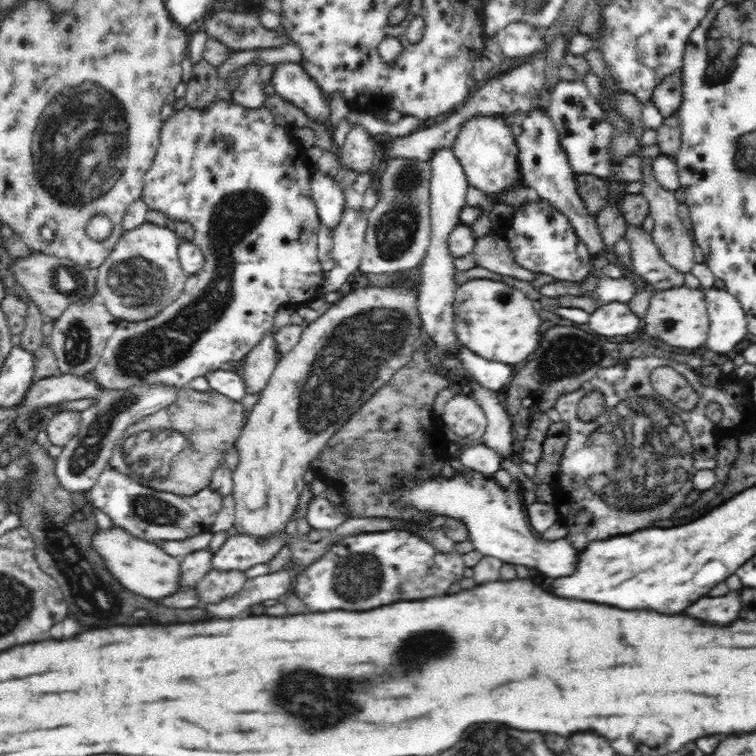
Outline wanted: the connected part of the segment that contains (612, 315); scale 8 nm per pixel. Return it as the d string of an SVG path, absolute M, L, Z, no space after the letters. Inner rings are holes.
M613 300L596 308L589 316L586 327L591 332L614 337L628 336L642 328L643 319L630 309L628 303Z

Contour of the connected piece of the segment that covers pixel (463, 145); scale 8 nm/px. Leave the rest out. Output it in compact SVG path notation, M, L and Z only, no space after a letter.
M474 116L466 120L451 148L458 164L464 169L469 184L487 194L493 203L499 199L499 192L522 183L517 171L516 138L510 125L505 123L504 116Z

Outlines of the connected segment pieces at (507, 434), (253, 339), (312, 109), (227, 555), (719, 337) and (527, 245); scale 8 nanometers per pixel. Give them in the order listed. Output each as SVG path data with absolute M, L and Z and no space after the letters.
M468 384L472 389L473 398L483 409L486 416L487 428L483 434L484 443L494 448L498 456L510 457L512 451L512 422L505 408L500 404L500 393L482 388L477 384Z
M219 99L214 101L208 108L204 109L196 109L192 107L188 107L187 105L178 110L174 111L169 118L164 121L164 126L161 128L161 136L160 136L160 145L157 149L157 154L155 156L154 164L150 167L150 170L146 172L143 178L143 187L141 190L141 199L146 203L146 206L150 210L158 210L158 212L162 212L166 218L170 218L170 220L174 220L176 222L188 222L188 224L192 224L194 227L194 237L192 242L200 248L202 254L204 255L204 268L198 272L195 276L190 276L189 280L185 282L185 288L181 290L180 296L176 297L176 300L173 300L168 306L164 307L156 316L147 318L146 320L139 321L118 321L116 326L114 326L114 330L108 336L106 340L106 344L102 354L100 355L100 362L96 365L93 371L91 371L91 376L94 378L93 382L97 384L97 387L100 391L103 390L130 390L132 386L140 386L140 384L147 384L148 386L165 386L166 388L175 388L175 390L186 387L186 384L190 384L194 378L198 378L198 376L206 376L208 372L214 372L214 370L218 370L224 362L230 362L230 360L242 360L246 353L260 340L262 334L271 330L273 325L273 320L275 313L278 309L280 309L286 303L302 303L302 300L309 300L311 302L314 299L314 294L310 296L308 292L316 292L318 287L321 286L324 270L322 268L322 263L320 263L320 259L318 259L318 232L320 232L320 228L322 228L321 220L311 197L311 188L309 187L309 182L311 179L311 171L304 168L304 171L301 173L300 169L296 167L296 162L300 160L300 166L302 166L302 160L305 159L304 150L300 150L299 146L292 144L292 132L287 132L286 129L280 125L275 123L273 114L264 106L258 108L244 108L235 102L232 102L231 99L224 100Z
M280 62L270 74L270 86L280 98L301 108L314 122L328 125L330 109L317 84L302 71L300 64Z
M285 532L272 536L272 539L258 541L246 535L228 536L225 544L212 553L211 565L214 571L245 572L248 568L268 562L276 552L286 545Z
M710 288L707 293L707 309L710 328L706 346L708 350L724 354L742 341L748 321L738 299L724 289Z
M546 199L524 204L518 210L516 209L512 222L504 228L501 237L508 243L512 251L512 258L522 268L547 274L554 277L555 281L564 281L564 283L582 282L590 276L591 260L594 254L588 250L587 244L580 240L570 219L563 212L554 208Z

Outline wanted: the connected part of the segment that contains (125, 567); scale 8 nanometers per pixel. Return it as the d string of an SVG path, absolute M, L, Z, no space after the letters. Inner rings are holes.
M112 526L96 527L91 532L92 549L104 561L108 572L130 592L146 598L164 598L176 592L176 582L180 574L179 560L166 554L160 546L137 538L130 531Z

